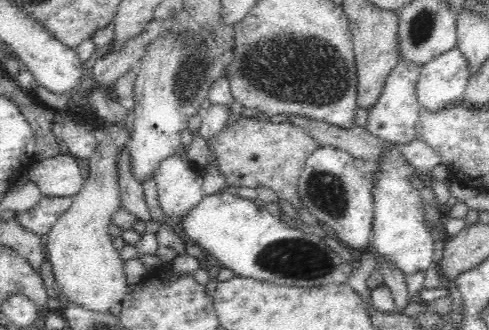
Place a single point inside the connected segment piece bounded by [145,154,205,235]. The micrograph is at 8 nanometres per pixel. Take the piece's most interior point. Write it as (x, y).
(179, 186)

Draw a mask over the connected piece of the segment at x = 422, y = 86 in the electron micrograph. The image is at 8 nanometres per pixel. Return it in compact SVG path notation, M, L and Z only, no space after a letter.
M457 46L435 56L421 68L416 86L421 108L438 112L448 102L461 99L470 78L468 59Z

